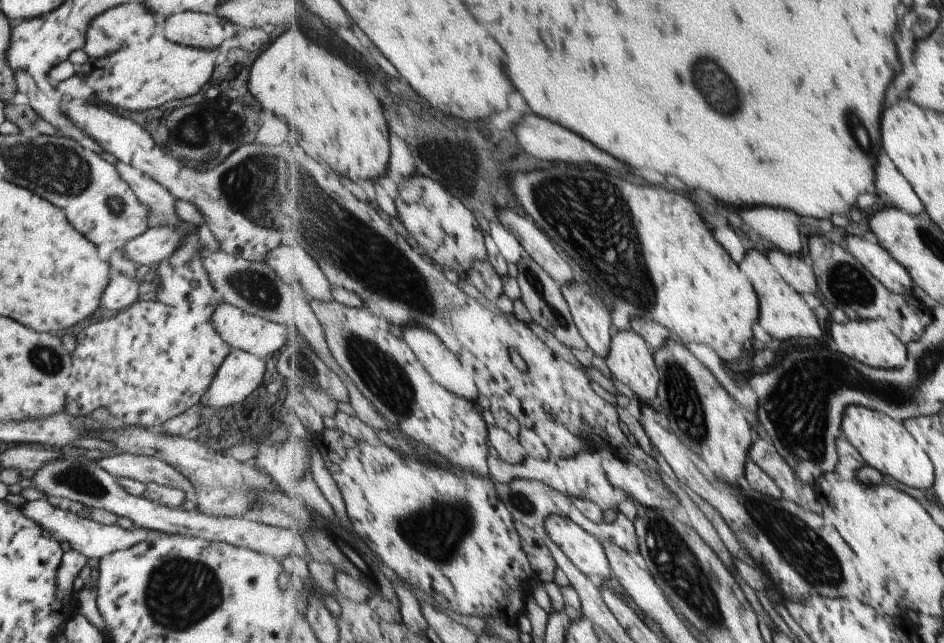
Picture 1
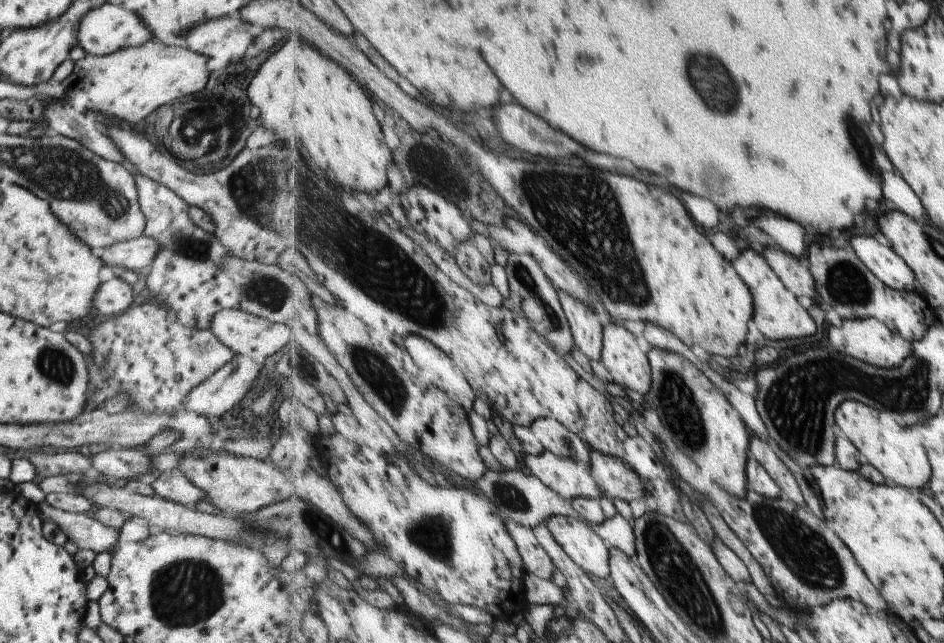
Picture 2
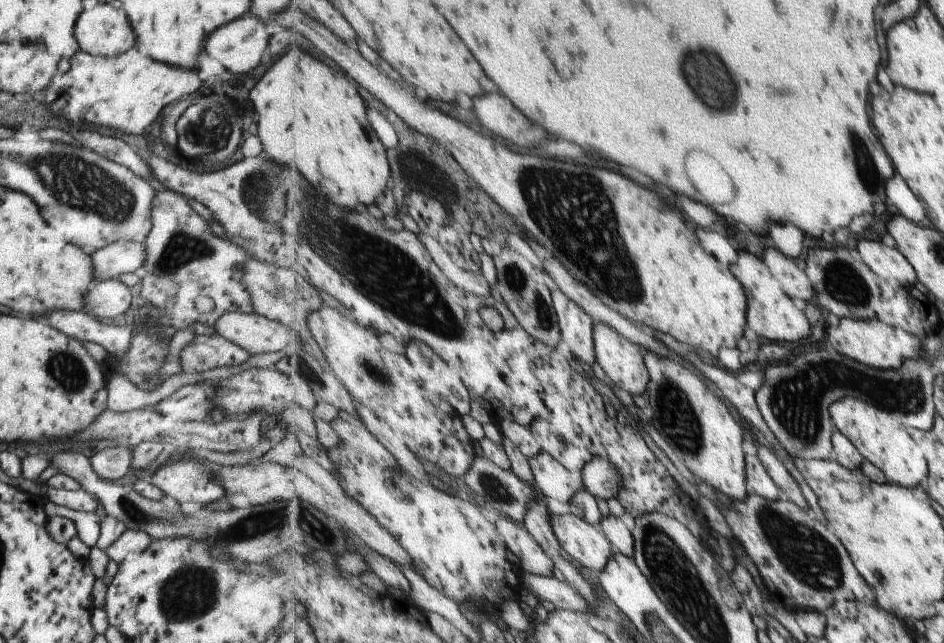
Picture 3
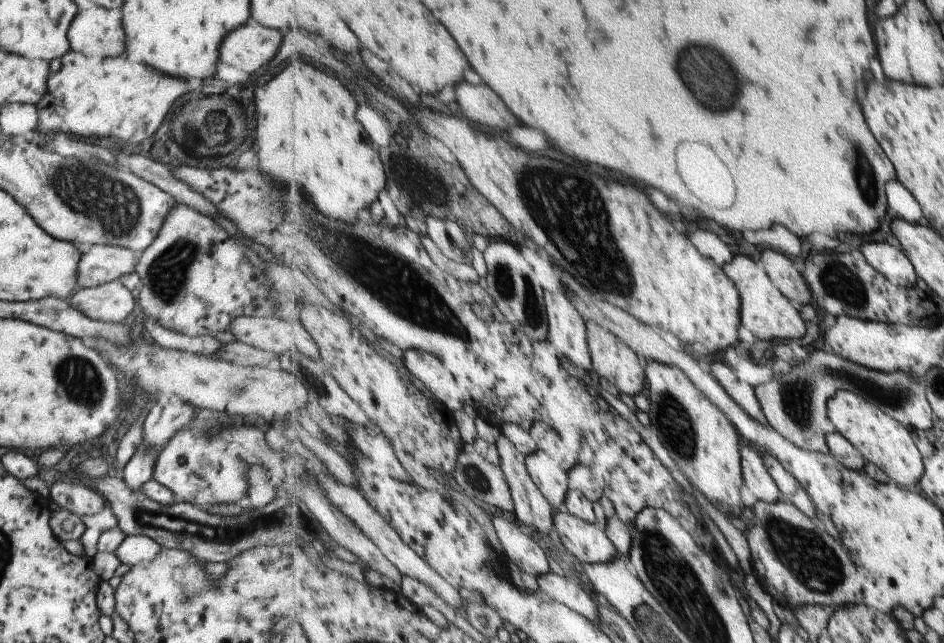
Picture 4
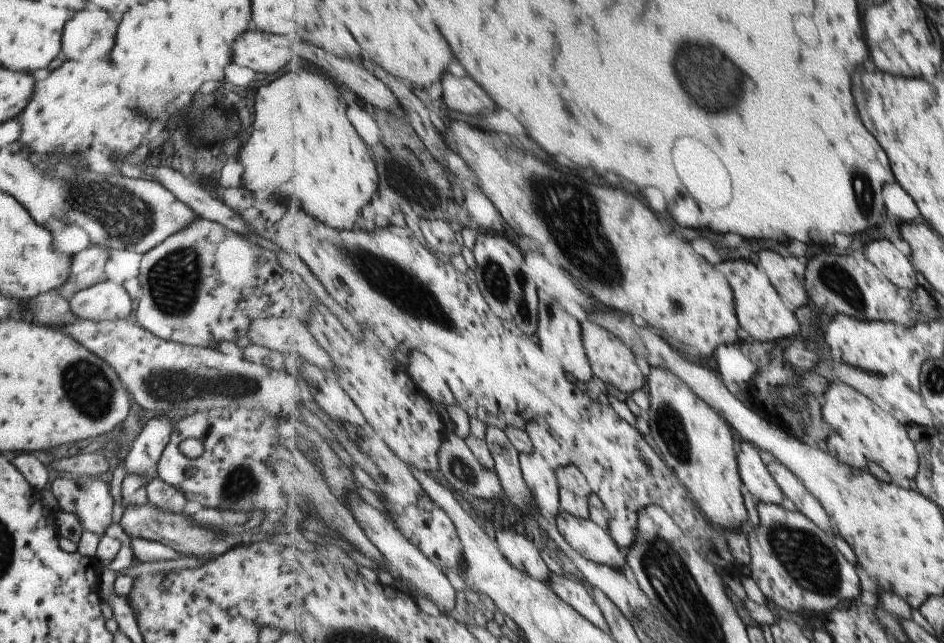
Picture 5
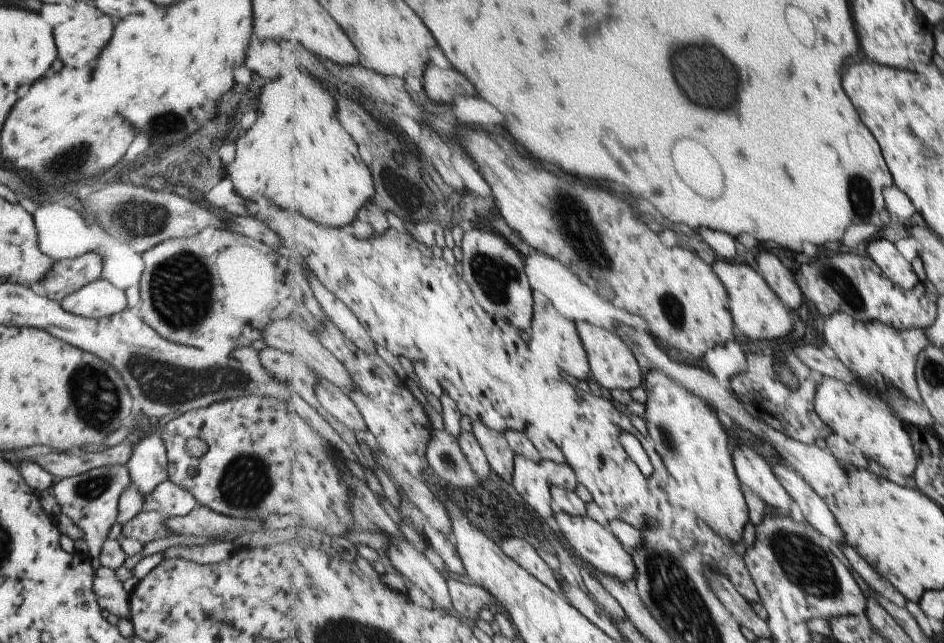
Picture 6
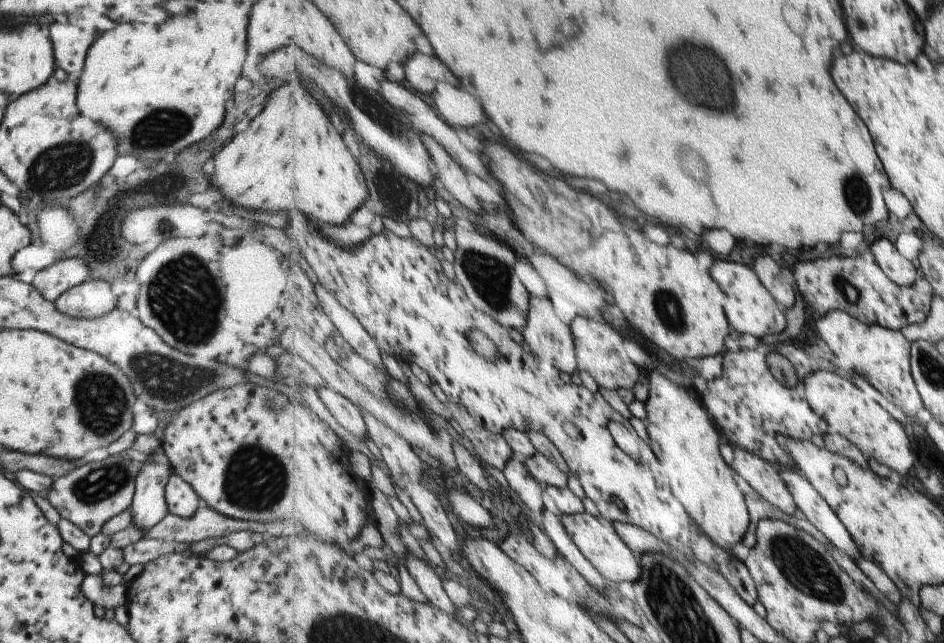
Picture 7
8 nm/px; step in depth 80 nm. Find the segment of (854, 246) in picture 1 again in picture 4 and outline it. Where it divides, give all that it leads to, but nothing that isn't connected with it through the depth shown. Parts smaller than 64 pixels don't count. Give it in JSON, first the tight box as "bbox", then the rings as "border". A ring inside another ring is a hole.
{"bbox":[861,241,917,288],"border":[[[872,241],[861,244],[869,264],[884,274],[893,284],[907,288],[917,284],[917,271],[909,257],[887,242]]]}

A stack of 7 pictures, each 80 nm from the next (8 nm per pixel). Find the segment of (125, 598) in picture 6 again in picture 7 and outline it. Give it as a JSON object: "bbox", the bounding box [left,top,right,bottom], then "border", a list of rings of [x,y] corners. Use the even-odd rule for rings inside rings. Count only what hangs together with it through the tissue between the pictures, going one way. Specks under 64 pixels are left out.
{"bbox":[81,574,125,610],"border":[[[101,574],[87,575],[81,583],[81,592],[85,599],[102,606],[104,610],[114,610],[125,604],[125,585],[107,586],[103,584]]]}

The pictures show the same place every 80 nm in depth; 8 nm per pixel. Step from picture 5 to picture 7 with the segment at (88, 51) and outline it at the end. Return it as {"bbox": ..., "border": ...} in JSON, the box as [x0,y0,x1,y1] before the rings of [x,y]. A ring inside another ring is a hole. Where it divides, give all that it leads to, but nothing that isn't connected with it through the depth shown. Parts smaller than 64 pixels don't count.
{"bbox":[49,24,97,78],"border":[[[51,24],[49,40],[53,44],[55,64],[69,76],[77,78],[83,68],[85,52],[93,44],[97,32],[93,28],[77,28],[67,24]]]}

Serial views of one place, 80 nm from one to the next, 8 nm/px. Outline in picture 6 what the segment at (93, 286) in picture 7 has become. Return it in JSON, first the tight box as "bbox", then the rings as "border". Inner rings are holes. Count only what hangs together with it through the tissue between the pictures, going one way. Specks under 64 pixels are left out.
{"bbox":[58,279,125,319],"border":[[[97,279],[67,295],[58,305],[86,319],[103,318],[125,309],[125,293],[105,279]]]}

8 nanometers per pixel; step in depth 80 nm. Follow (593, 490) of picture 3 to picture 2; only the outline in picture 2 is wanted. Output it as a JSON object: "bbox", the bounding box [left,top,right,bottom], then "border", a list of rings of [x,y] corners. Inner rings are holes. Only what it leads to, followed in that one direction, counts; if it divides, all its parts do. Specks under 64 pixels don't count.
{"bbox":[590,451,646,503],"border":[[[592,451],[590,455],[593,474],[605,497],[620,498],[627,503],[646,500],[645,481],[631,465],[600,451]]]}

